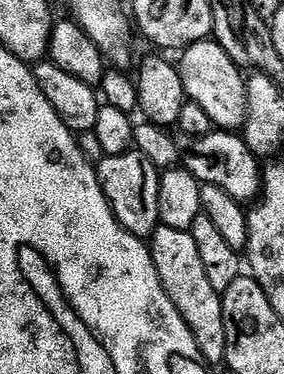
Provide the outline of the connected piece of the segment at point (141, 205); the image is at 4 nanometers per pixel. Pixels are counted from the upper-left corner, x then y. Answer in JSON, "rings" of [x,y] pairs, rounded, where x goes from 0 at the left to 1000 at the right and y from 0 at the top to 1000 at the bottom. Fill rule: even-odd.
{"rings":[[[454,404],[398,420],[356,417],[338,441],[338,465],[359,511],[444,618],[496,639],[532,636],[539,618],[567,599],[560,575],[560,489],[567,455],[514,425],[514,414]]]}

